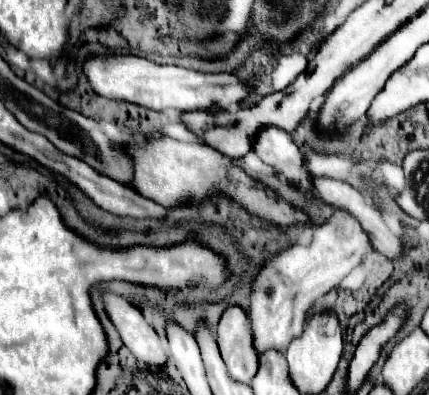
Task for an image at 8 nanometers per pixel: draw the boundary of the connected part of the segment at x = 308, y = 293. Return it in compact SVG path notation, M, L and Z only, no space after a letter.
M336 210L330 220L314 230L314 240L308 246L296 244L294 248L288 248L272 258L258 274L250 296L250 318L256 352L286 352L288 344L304 332L306 310L316 302L316 298L338 286L368 252L370 240L360 228L358 220L344 210Z

